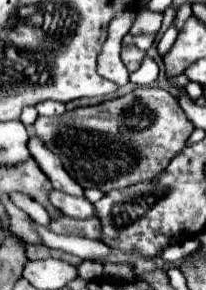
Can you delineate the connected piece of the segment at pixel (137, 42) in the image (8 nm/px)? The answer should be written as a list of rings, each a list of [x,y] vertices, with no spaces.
[[[152,33],[151,35],[126,35],[125,38],[129,38],[129,43],[132,45],[138,46],[141,50],[147,51],[154,43],[156,39],[156,33]]]

